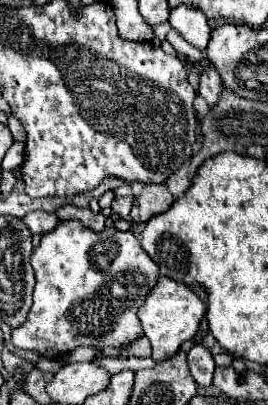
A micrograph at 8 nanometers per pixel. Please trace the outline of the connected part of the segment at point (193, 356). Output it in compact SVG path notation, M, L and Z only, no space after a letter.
M196 344L188 352L188 366L190 366L190 374L194 376L198 386L206 388L206 386L212 384L212 376L214 376L216 366L214 366L212 354L202 344Z

